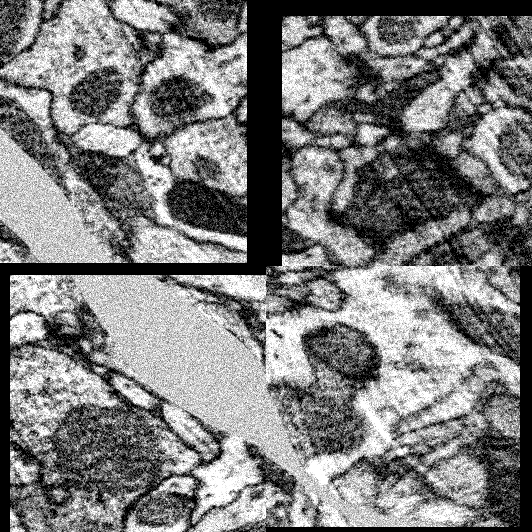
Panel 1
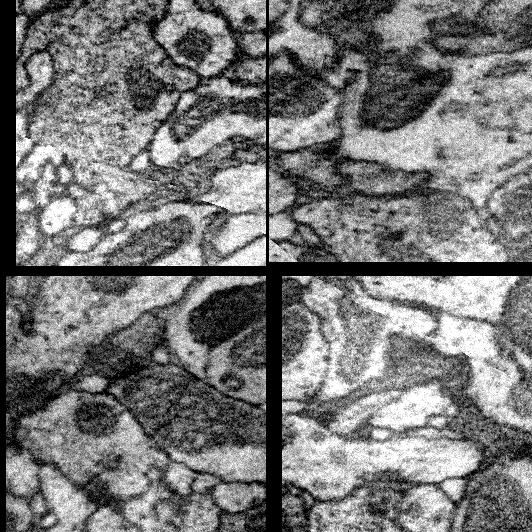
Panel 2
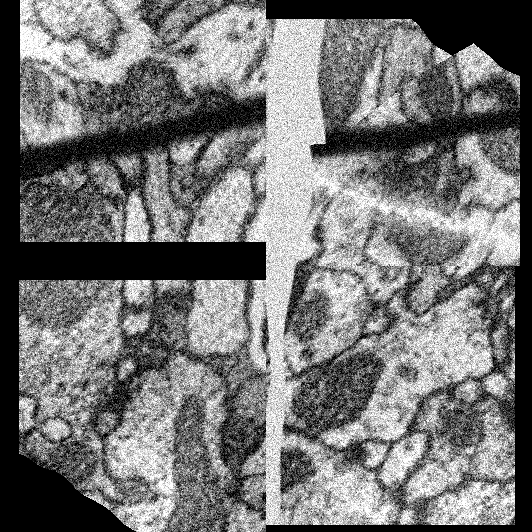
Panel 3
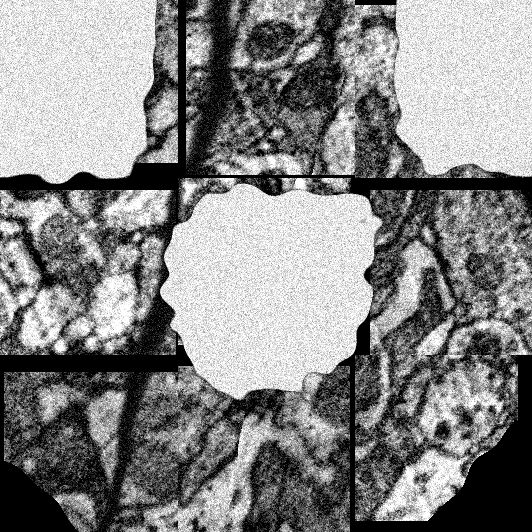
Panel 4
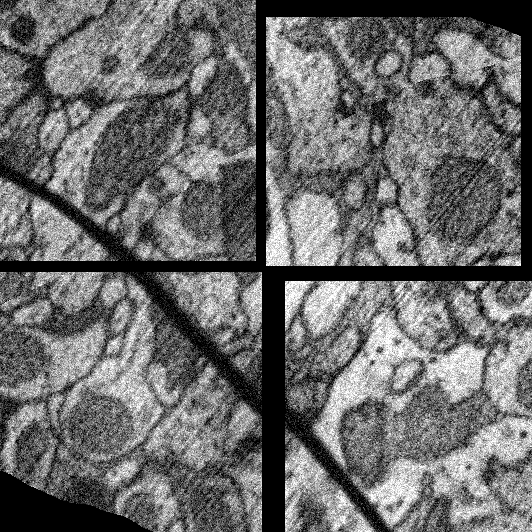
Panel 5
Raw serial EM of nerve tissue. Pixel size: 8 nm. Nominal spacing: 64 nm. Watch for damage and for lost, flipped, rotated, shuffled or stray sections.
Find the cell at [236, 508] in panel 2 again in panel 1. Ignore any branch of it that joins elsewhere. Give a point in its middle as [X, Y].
[144, 17]

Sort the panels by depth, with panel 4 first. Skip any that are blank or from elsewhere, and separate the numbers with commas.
4, 2, 5, 3, 1

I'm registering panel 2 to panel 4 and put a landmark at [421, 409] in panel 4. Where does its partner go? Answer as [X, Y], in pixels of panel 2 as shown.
[276, 8]

